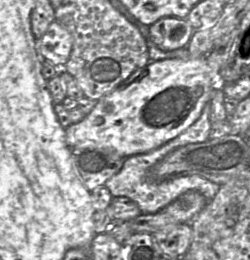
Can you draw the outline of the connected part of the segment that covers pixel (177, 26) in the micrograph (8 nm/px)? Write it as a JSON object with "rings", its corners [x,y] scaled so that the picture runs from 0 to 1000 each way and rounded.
{"rings":[[[664,62],[596,100],[600,146],[652,196],[744,181],[776,127],[748,69]]]}

